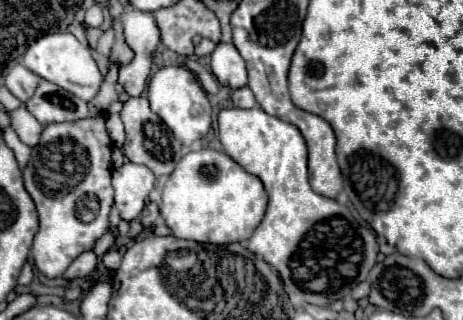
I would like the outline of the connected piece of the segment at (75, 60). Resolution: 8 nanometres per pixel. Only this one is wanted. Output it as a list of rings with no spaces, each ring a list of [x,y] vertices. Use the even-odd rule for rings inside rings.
[[[67,31],[45,33],[45,35],[29,44],[25,59],[23,59],[23,65],[27,69],[31,69],[35,75],[39,75],[41,79],[55,83],[61,89],[67,89],[69,93],[73,93],[75,97],[79,97],[83,101],[91,101],[95,97],[95,93],[99,91],[99,85],[103,81],[101,73],[99,73],[99,67],[91,57],[91,49],[81,45],[75,39],[75,35],[71,35]]]

